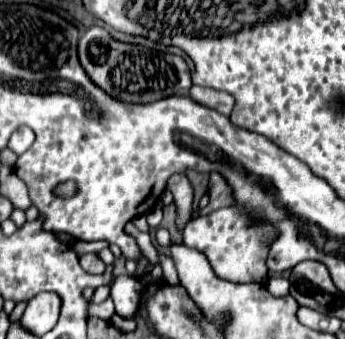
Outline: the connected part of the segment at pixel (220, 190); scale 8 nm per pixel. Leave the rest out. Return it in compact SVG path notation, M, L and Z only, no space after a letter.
M213 172L211 178L209 178L209 194L211 194L209 204L203 208L203 212L199 210L197 216L215 212L215 210L219 210L221 206L225 208L225 206L233 206L233 204L235 204L233 188L231 188L231 186L225 182L225 178L221 178L221 174L217 174L217 172Z

